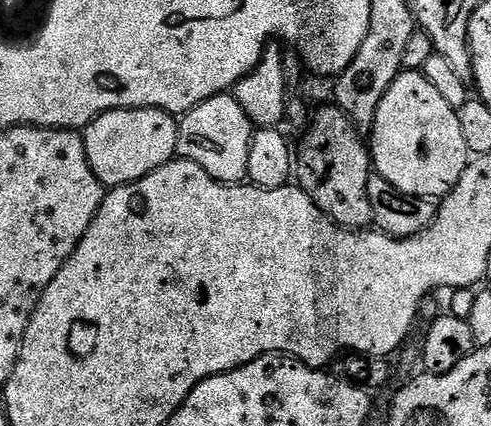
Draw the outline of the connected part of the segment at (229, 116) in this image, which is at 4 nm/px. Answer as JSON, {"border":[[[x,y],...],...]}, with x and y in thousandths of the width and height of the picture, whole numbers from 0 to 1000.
{"border":[[[477,218],[436,221],[426,235],[401,244],[363,279],[360,310],[363,369],[393,385],[409,385],[434,423],[485,437],[503,427],[507,404],[507,338],[515,298],[507,272],[483,244]]]}

